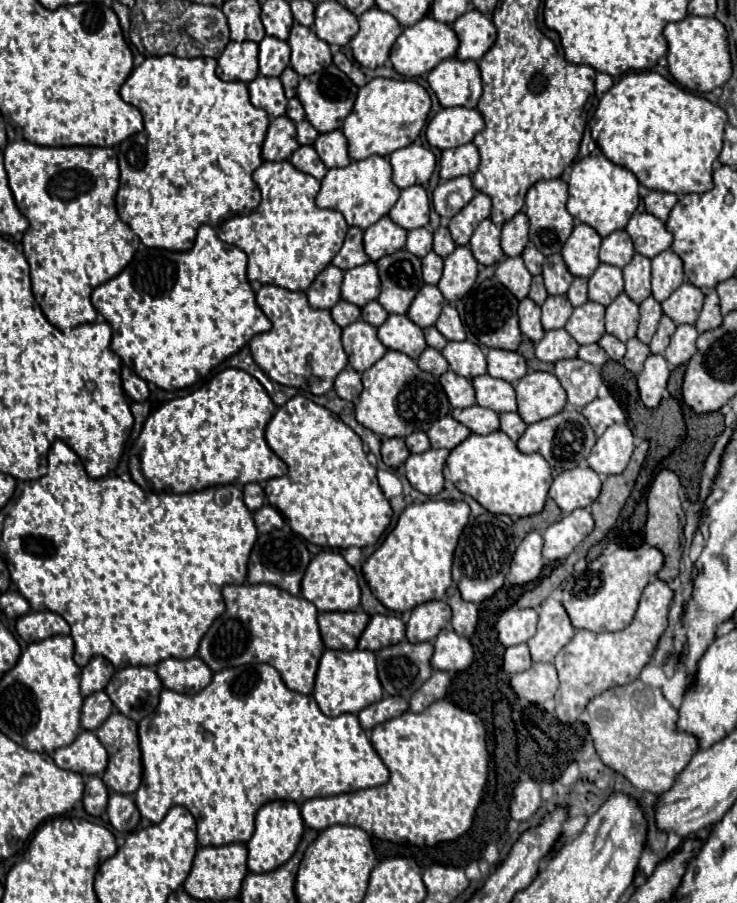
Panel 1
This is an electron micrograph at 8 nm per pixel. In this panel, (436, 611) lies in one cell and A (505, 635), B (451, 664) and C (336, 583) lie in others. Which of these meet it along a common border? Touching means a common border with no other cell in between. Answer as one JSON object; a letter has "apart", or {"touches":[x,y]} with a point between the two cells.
{"A":"apart","B":{"touches":[439,631]},"C":"apart"}

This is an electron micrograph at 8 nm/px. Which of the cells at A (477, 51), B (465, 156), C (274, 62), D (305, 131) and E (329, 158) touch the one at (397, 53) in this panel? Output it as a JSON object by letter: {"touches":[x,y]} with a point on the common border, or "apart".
{"A":{"touches":[457,38]},"B":"apart","C":"apart","D":"apart","E":"apart"}

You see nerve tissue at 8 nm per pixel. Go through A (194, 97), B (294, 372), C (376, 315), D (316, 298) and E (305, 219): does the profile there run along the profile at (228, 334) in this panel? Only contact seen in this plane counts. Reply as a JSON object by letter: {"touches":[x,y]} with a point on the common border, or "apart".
{"A":{"touches":[182,250]},"B":{"touches":[265,316]},"C":"apart","D":"apart","E":{"touches":[239,248]}}

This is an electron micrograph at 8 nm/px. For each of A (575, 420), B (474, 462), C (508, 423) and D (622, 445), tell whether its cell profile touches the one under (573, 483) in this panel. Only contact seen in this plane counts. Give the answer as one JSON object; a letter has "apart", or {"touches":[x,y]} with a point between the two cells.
{"A":{"touches":[573,468]},"B":{"touches":[549,487]},"C":"apart","D":{"touches":[594,470]}}

